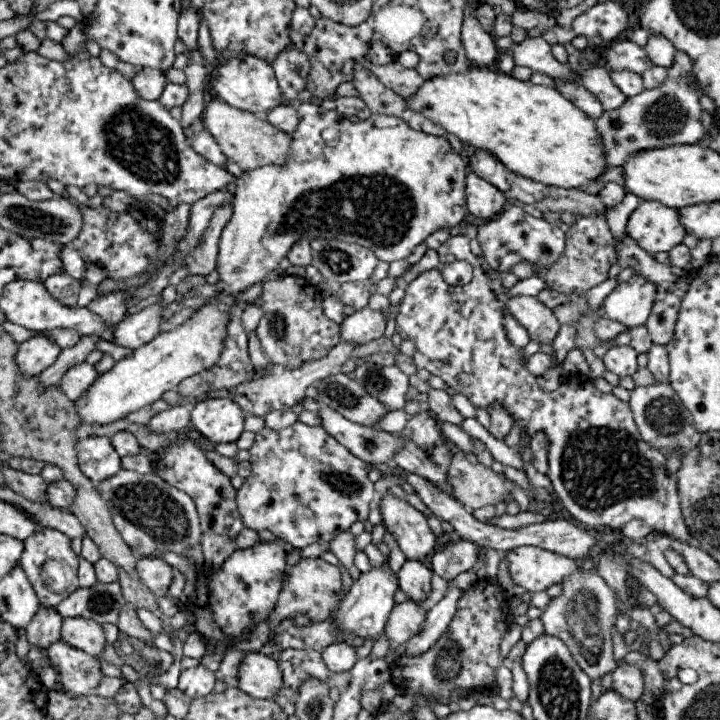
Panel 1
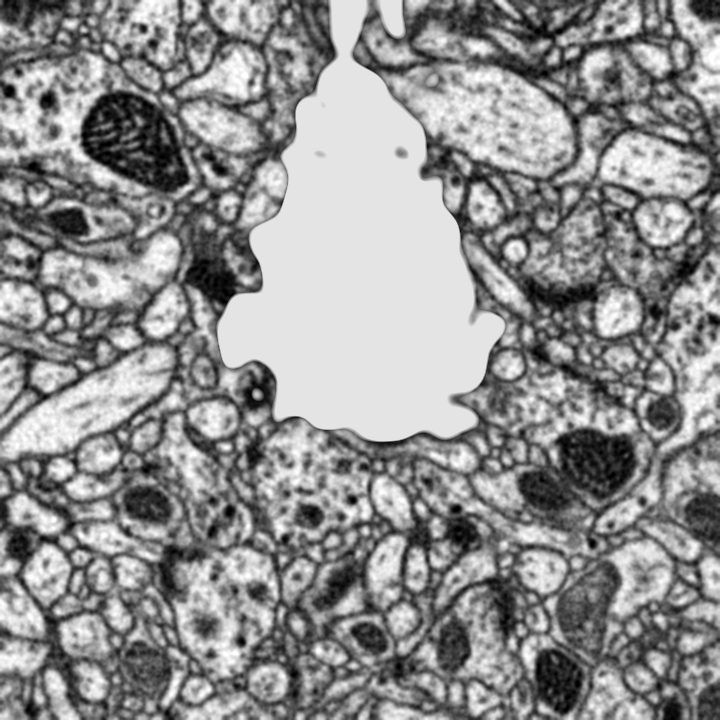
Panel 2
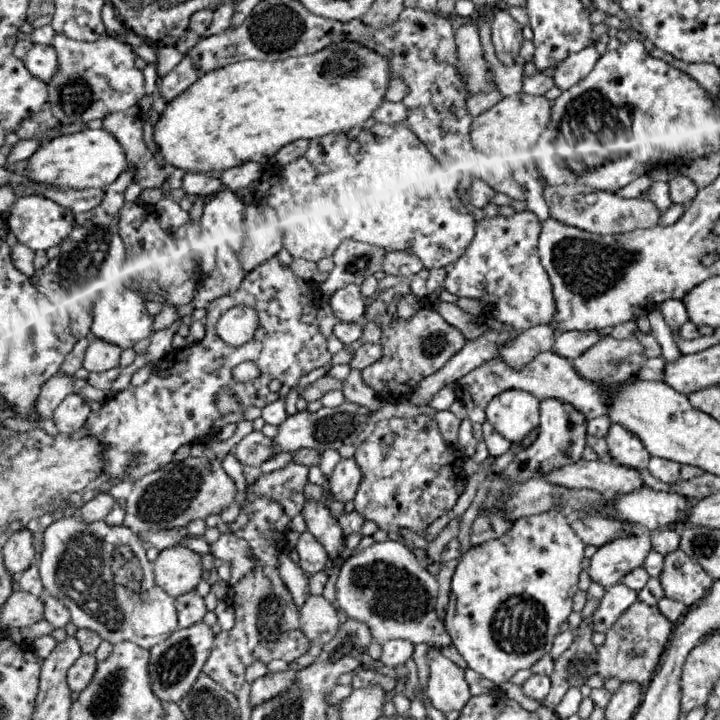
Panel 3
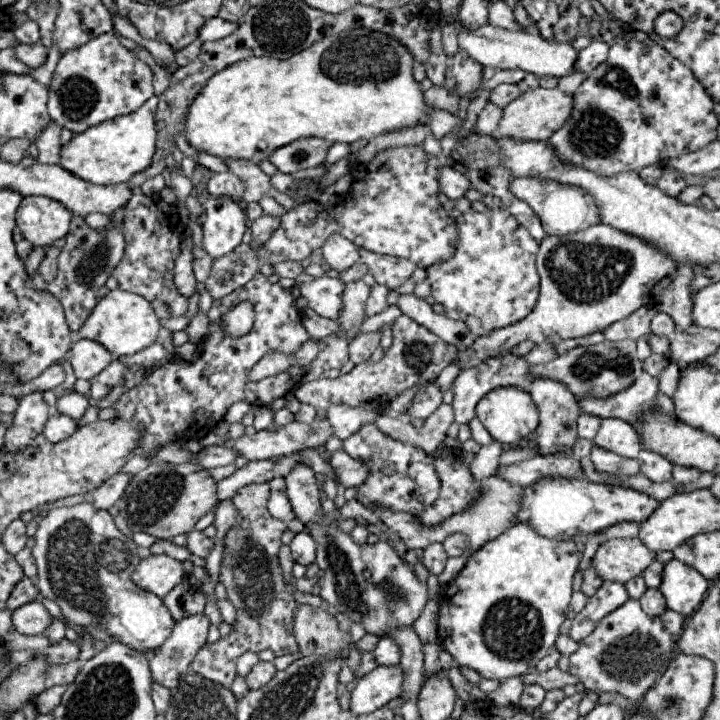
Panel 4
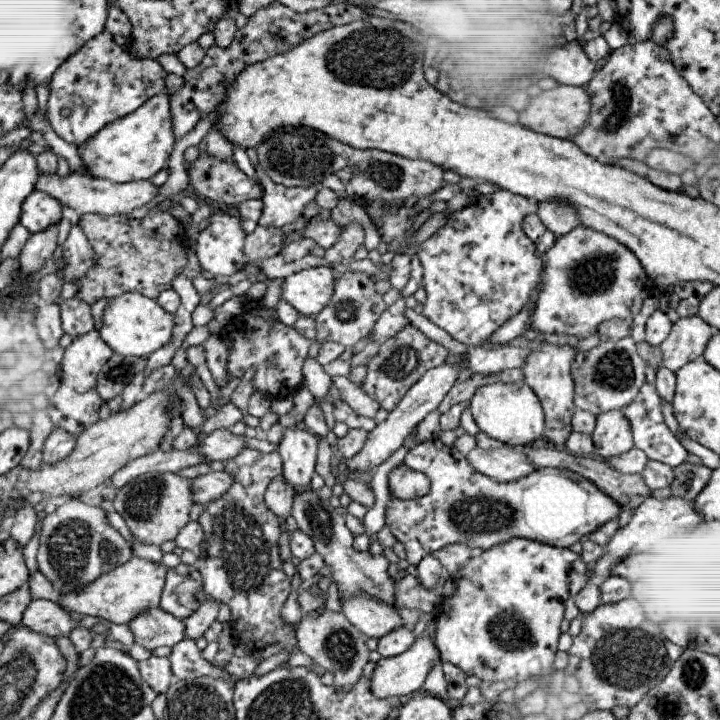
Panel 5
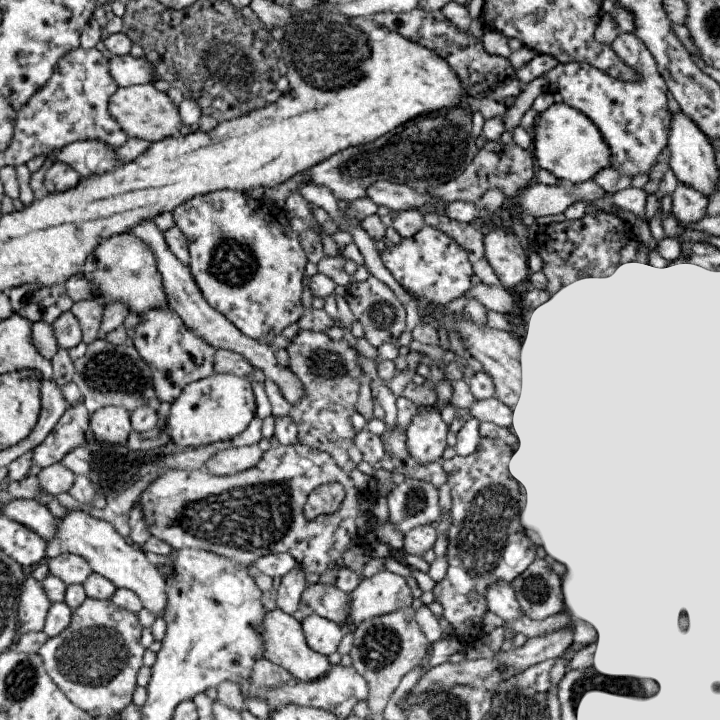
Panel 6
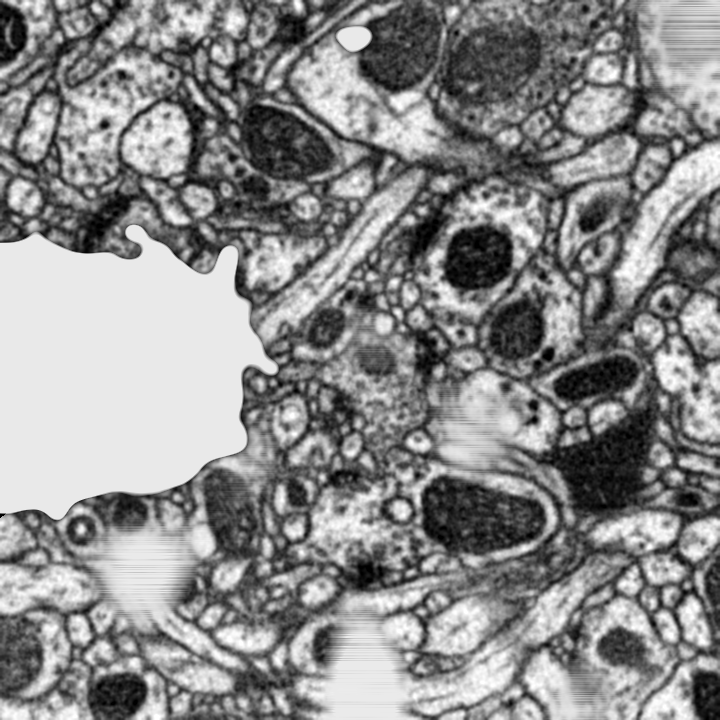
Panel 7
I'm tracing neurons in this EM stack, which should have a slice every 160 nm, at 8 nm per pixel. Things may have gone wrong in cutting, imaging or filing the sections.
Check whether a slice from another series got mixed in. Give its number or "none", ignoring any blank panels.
none

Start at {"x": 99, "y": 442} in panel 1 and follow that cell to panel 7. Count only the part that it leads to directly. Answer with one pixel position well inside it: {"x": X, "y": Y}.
{"x": 602, "y": 416}

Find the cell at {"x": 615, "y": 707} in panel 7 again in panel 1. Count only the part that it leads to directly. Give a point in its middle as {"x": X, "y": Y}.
{"x": 80, "y": 633}

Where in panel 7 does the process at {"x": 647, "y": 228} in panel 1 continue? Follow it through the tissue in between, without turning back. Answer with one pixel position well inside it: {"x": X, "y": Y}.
{"x": 22, "y": 197}

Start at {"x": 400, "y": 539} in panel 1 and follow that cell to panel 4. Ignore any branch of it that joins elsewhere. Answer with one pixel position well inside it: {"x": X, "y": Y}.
{"x": 348, "y": 473}

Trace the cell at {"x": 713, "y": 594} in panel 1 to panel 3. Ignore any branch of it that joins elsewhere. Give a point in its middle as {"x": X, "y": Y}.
{"x": 18, "y": 554}

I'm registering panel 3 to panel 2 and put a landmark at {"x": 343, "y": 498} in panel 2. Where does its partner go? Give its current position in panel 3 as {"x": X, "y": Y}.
{"x": 383, "y": 496}

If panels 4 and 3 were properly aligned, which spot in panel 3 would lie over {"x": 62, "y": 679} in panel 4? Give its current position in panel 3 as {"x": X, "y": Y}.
{"x": 69, "y": 677}

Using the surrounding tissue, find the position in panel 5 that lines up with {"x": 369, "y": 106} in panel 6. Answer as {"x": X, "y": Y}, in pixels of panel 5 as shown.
{"x": 350, "y": 106}

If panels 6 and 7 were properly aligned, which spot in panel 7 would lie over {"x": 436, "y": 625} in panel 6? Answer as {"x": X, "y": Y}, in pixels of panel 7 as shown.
{"x": 283, "y": 625}

